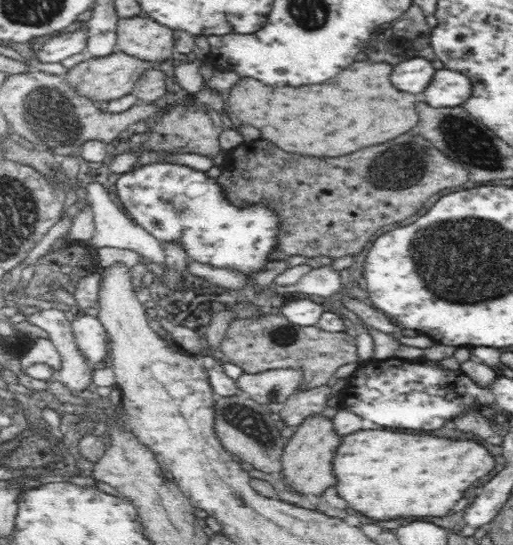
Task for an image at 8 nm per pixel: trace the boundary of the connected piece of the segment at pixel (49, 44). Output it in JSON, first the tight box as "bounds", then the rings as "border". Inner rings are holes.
{"bounds":[32,28,89,63],"border":[[[79,28],[74,32],[68,32],[57,37],[51,37],[40,49],[33,52],[32,57],[43,63],[57,63],[77,55],[85,49],[89,32],[87,29]]]}

